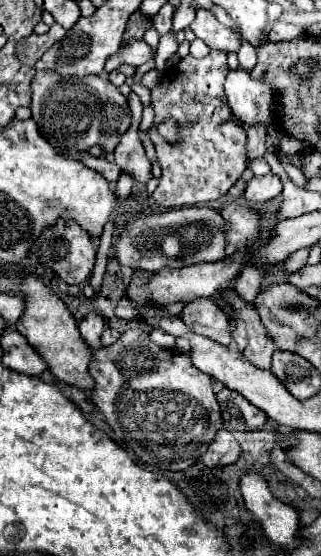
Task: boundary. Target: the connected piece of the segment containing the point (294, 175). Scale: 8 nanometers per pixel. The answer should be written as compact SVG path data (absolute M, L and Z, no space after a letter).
M281 161L281 165L283 165L283 169L285 169L285 173L289 175L289 179L295 183L295 185L299 185L299 187L303 187L305 185L305 177L303 177L303 173L301 173L301 169L297 167L293 167L293 165L289 165L289 163L283 163Z

